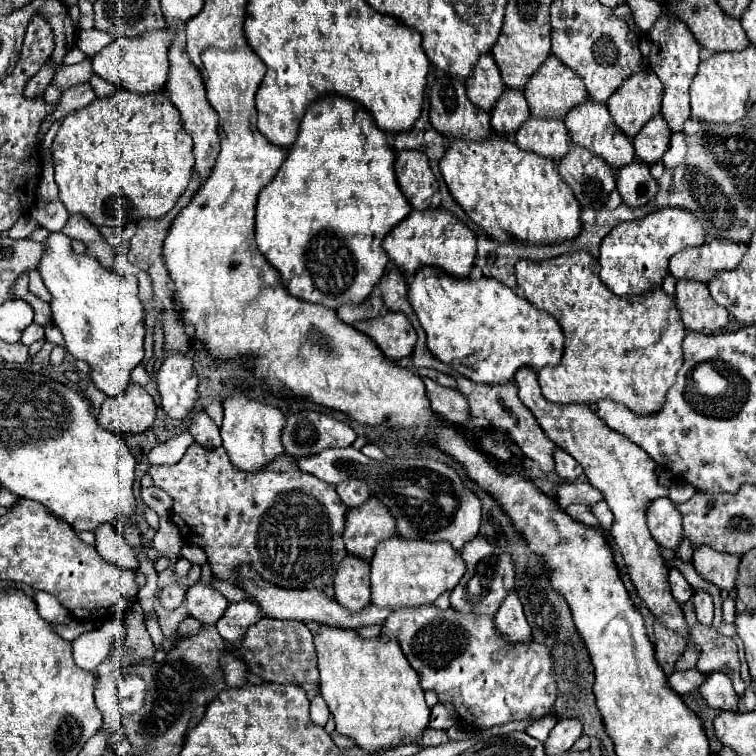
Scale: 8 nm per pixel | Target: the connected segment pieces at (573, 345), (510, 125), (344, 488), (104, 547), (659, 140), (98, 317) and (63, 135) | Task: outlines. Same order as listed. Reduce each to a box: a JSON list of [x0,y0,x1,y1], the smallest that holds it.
[[517,252,685,414],[491,88,531,136],[337,478,369,510],[95,526,139,572],[633,116,671,164],[39,232,145,396],[53,90,193,228]]

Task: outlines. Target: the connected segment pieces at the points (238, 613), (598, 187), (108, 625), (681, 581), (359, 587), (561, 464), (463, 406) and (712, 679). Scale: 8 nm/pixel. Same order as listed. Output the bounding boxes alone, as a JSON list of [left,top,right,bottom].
[[217,602,259,646],[557,144,615,208],[71,616,127,678],[669,570,693,604],[335,554,371,614],[553,448,583,482],[423,378,471,426],[701,672,739,710]]

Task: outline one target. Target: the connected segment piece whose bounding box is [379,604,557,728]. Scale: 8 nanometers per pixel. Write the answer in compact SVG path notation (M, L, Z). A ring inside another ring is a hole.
M431 604L431 606L419 606L419 610L395 610L385 620L379 636L385 642L393 638L401 644L403 654L407 656L409 664L417 670L421 678L423 690L435 690L441 702L453 702L463 726L491 728L511 720L541 718L549 714L555 702L557 686L547 646L529 642L529 646L519 646L519 650L511 650L511 654L507 654L507 650L503 650L503 642L495 638L493 618L471 618L451 608L439 610Z

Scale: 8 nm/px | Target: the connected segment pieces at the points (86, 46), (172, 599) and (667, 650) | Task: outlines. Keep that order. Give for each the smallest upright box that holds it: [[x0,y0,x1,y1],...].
[[75,28,111,56],[159,582,185,610],[655,620,685,676]]

